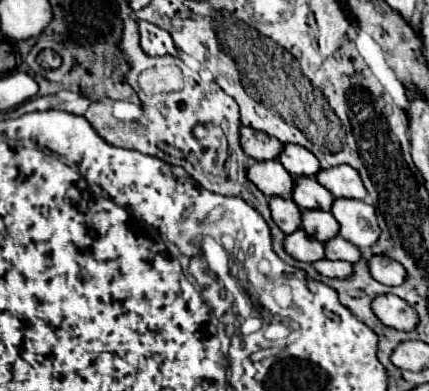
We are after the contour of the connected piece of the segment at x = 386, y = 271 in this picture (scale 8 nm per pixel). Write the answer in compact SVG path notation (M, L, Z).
M373 256L369 260L369 272L377 282L387 286L399 286L407 276L405 268L389 256Z

